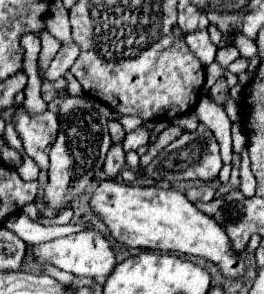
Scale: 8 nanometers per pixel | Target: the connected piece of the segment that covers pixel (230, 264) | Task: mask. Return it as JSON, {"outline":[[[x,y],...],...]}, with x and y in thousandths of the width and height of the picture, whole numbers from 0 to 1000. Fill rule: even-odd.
{"outline":[[[383,609],[337,677],[345,718],[398,759],[420,806],[481,840],[754,867],[830,901],[852,942],[920,935],[928,901],[867,840],[867,806],[792,731],[769,731],[686,650],[511,636],[451,609]]]}

